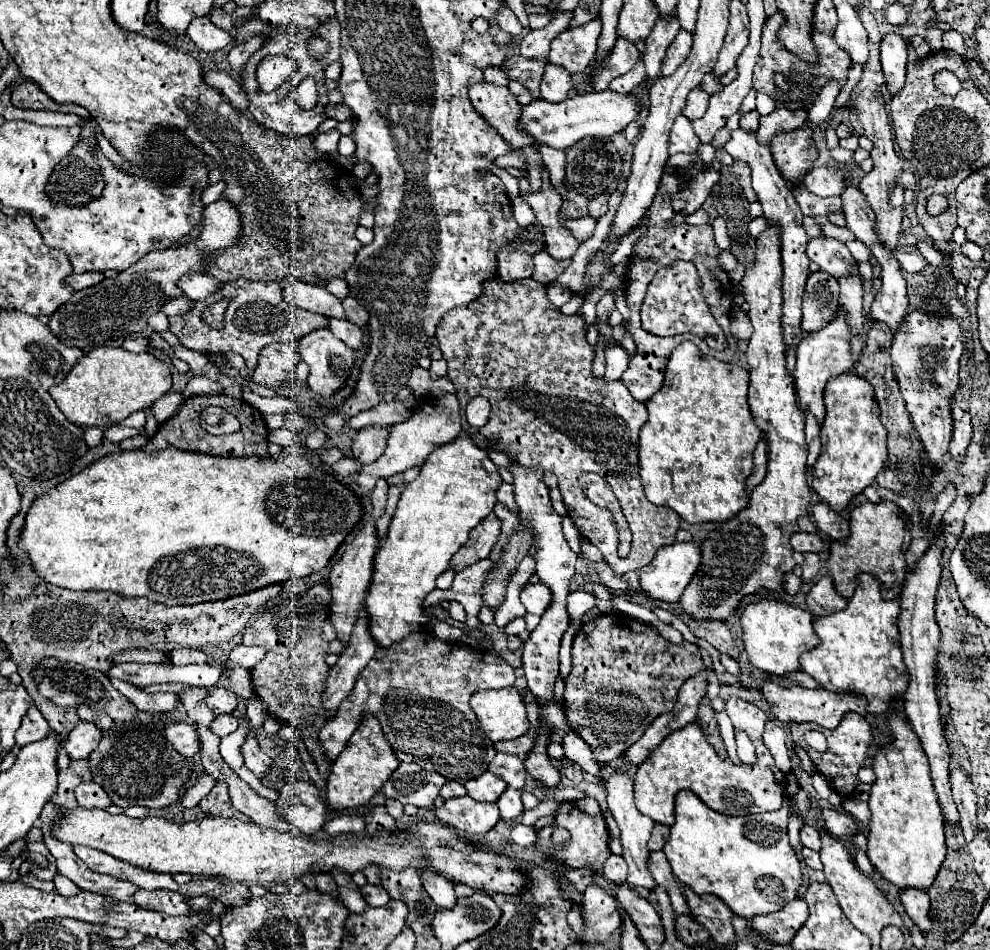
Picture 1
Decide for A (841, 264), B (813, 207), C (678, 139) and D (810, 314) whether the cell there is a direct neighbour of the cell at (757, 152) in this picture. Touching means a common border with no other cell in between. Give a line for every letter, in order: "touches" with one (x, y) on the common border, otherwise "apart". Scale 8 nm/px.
A: touches (805, 251)
B: touches (795, 198)
C: apart
D: touches (801, 303)

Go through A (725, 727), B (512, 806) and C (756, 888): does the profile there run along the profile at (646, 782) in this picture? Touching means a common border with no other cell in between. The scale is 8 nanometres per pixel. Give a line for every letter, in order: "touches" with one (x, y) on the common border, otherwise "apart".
A: touches (730, 719)
B: apart
C: touches (713, 807)

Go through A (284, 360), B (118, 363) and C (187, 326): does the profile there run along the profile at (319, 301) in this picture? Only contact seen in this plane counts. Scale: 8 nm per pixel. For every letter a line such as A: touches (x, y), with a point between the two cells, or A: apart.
A: apart
B: apart
C: touches (299, 306)

